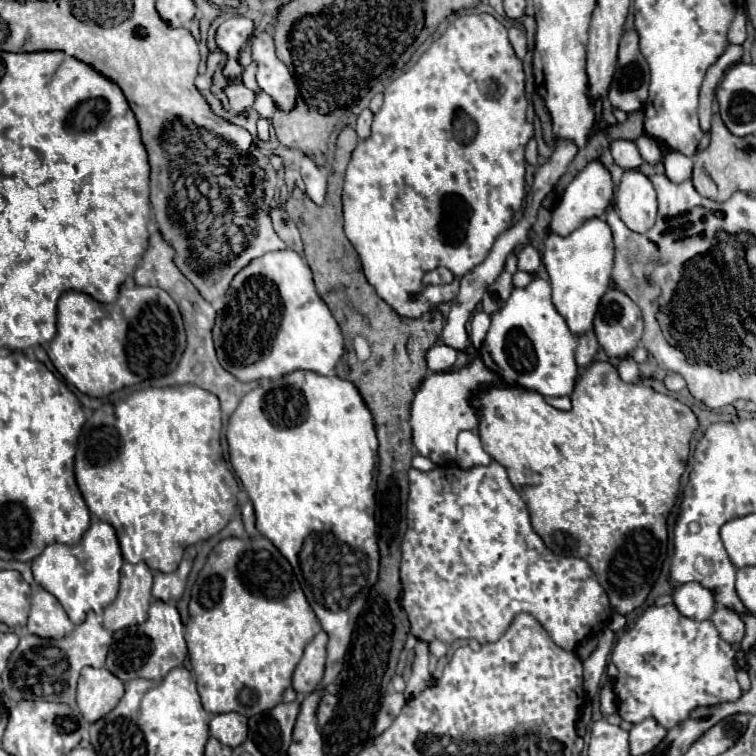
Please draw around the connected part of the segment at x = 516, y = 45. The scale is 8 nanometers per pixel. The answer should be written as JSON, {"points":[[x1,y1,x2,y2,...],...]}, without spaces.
{"points":[[509,28,509,42,511,42,515,54,519,58,523,58,525,56,525,50,527,50,525,48,525,32,519,30,519,28]]}

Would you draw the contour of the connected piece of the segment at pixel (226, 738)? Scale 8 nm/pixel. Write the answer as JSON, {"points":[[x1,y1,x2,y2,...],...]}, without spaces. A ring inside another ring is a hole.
{"points":[[215,714,209,728,211,736,215,736,223,746,229,748,237,748,247,740,247,718,243,714]]}

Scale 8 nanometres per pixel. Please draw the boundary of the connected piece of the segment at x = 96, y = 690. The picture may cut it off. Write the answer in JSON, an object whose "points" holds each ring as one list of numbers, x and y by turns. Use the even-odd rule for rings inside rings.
{"points":[[85,666,79,676,77,706,87,722,95,722,117,706,123,692,123,682,107,668]]}

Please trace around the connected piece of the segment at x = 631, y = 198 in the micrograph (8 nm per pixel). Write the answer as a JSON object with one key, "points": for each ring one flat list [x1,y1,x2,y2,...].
{"points":[[625,170,615,192,615,206,621,220,633,232,647,232,657,216,655,188,651,180,639,170]]}

